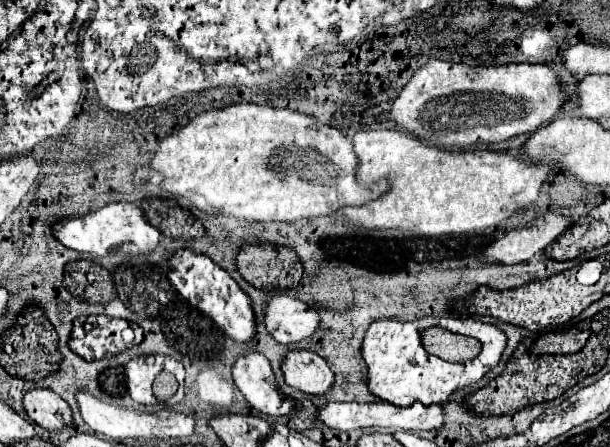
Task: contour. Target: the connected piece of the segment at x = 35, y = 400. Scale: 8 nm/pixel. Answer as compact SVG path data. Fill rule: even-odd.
M32 388L24 394L22 402L28 418L46 430L58 430L66 426L64 420L72 418L70 406L50 388Z

